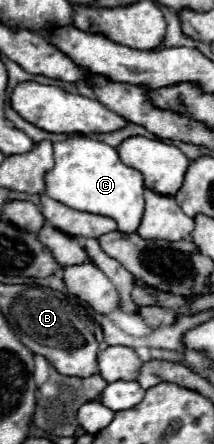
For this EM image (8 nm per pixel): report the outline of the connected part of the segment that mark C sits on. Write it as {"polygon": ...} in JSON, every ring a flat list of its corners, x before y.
{"polygon":[[72,136,54,144,54,168,46,174,46,194,74,210,116,220,118,232,136,232,144,216,144,178,122,164,116,148,88,136]]}

